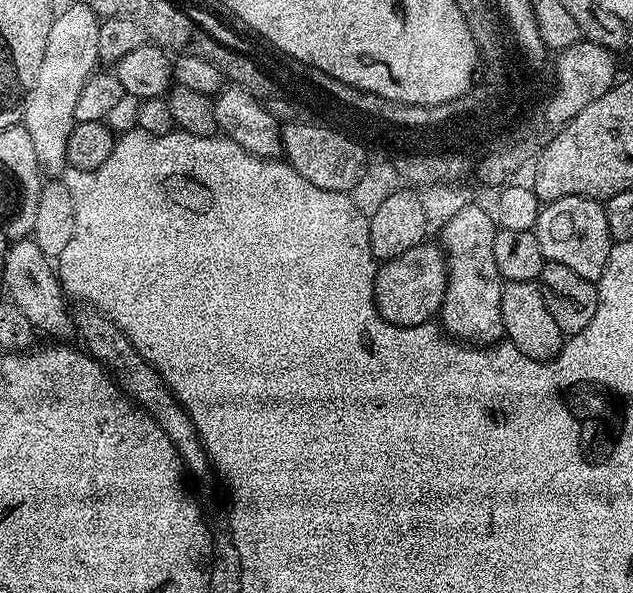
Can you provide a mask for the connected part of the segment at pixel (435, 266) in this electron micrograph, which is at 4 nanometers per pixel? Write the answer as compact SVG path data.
M425 242L414 246L414 250L406 250L406 254L398 254L398 258L383 261L377 267L376 277L374 278L374 302L378 314L386 318L394 326L418 326L427 324L437 319L440 307L446 294L448 285L448 261L445 257L443 247L439 243Z

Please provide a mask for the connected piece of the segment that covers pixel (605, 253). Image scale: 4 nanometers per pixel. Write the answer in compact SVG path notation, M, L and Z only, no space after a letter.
M585 196L547 201L540 209L534 231L538 246L542 246L545 261L562 262L562 266L570 266L574 274L582 274L582 278L593 282L599 281L602 270L606 270L614 243L610 226L606 226L606 214L601 201Z

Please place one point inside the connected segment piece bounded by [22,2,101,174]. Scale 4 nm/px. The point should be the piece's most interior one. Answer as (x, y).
(71, 57)

